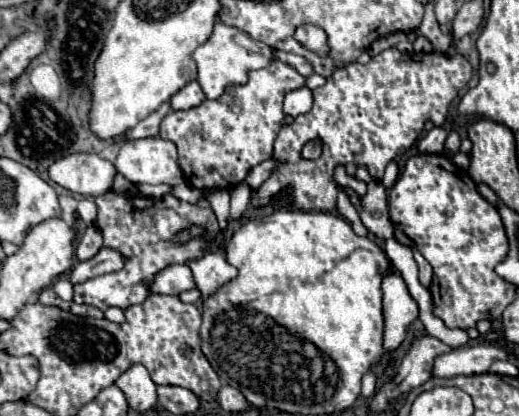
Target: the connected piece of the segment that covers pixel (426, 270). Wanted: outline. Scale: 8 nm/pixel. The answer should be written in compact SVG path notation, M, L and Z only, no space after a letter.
M412 248L412 252L414 252L414 260L416 260L416 264L418 264L418 278L420 278L420 284L424 284L424 286L428 288L430 282L432 282L432 266L428 264L428 260L426 260L416 248Z

